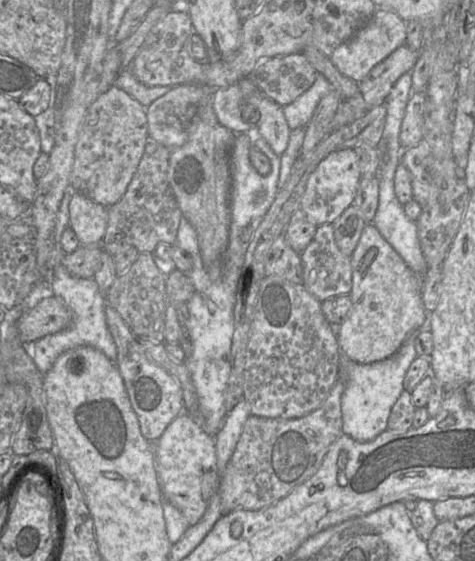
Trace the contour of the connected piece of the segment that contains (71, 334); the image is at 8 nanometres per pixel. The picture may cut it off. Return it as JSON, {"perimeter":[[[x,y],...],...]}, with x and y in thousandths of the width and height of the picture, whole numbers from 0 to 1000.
{"perimeter":[[[143,333],[128,358],[118,387],[114,422],[109,417],[109,446],[103,462],[103,501],[116,528],[131,533],[154,560],[149,579],[114,595],[103,595],[72,611],[48,611],[57,617],[57,631],[69,640],[82,661],[97,667],[112,652],[118,640],[137,626],[164,619],[189,617],[213,626],[236,645],[246,642],[246,620],[229,592],[223,565],[223,526],[208,515],[196,496],[166,496],[147,488],[133,474],[131,463],[137,455],[128,440],[128,421],[145,403],[145,360],[156,337]]]}

